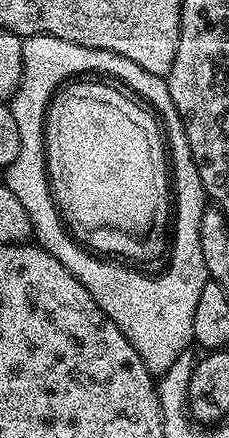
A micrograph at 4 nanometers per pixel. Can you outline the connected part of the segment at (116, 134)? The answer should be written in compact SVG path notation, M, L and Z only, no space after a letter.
M82 69L79 72L71 72L69 76L63 76L62 80L58 80L58 83L54 84L54 88L51 88L50 95L47 96L45 107L42 112L41 122L41 147L42 147L42 162L43 162L43 179L45 181L46 195L49 196L51 207L54 208L55 220L58 220L59 228L62 230L63 236L66 236L67 240L70 240L70 244L74 245L74 248L79 248L83 251L85 256L89 257L90 260L97 261L98 264L104 264L107 268L118 268L123 272L130 272L130 275L140 276L142 278L150 278L156 262L162 262L162 256L160 256L160 248L164 248L164 222L168 222L172 216L176 216L176 194L174 193L174 175L172 174L172 160L166 160L162 156L162 148L160 148L160 132L162 132L162 120L160 116L163 116L163 112L158 108L157 104L154 104L154 100L150 100L149 96L144 96L142 92L139 92L134 88L130 81L123 80L122 76L115 76L113 72L106 72L101 69Z

